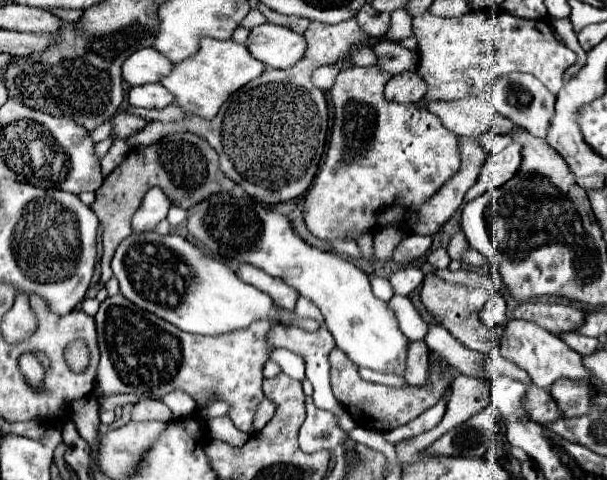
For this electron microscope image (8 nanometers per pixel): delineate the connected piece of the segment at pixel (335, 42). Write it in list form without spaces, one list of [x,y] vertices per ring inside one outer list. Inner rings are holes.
[[[355,19],[337,25],[313,21],[305,37],[307,55],[297,65],[281,71],[267,67],[257,79],[237,89],[221,105],[217,117],[203,119],[187,113],[183,119],[169,123],[149,121],[137,135],[127,139],[127,145],[151,145],[171,131],[189,131],[207,139],[219,153],[221,171],[251,197],[269,205],[301,197],[313,183],[327,141],[327,101],[321,89],[311,83],[311,73],[321,65],[331,65],[347,57],[351,47],[371,39],[359,31]]]

